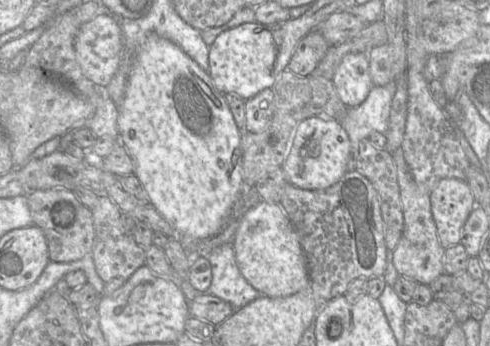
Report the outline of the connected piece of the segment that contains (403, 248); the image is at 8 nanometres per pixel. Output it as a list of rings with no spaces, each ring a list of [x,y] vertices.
[[[401,147],[392,153],[392,158],[397,170],[397,180],[404,216],[403,233],[392,252],[392,261],[399,275],[428,286],[438,276],[445,273],[442,263],[445,248],[439,241],[436,224],[432,216],[430,203],[431,192],[427,192],[417,185],[405,161]]]

